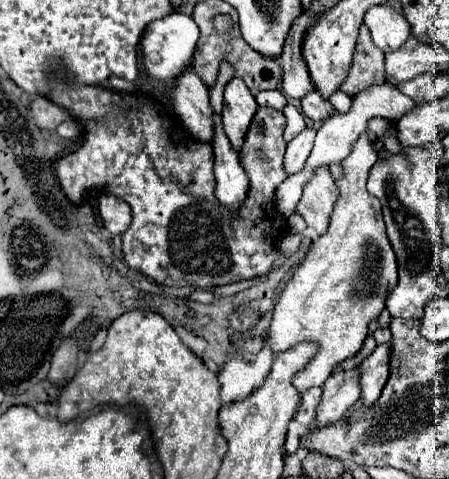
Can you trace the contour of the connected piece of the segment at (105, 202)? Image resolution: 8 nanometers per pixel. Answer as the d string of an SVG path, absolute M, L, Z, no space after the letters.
M110 194L100 196L98 212L100 212L104 228L110 232L110 236L124 234L126 228L130 226L130 220L132 220L130 206L116 196L110 196Z

